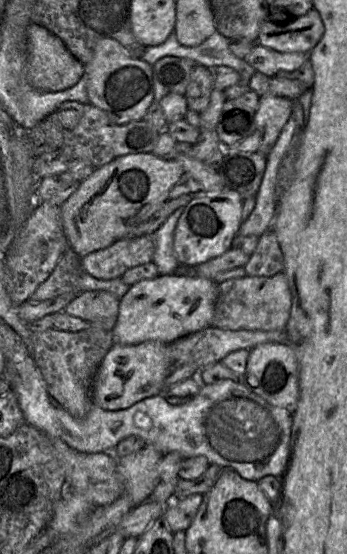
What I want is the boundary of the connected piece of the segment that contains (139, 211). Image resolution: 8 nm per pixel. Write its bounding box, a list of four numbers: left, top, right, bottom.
[61,153,184,258]

